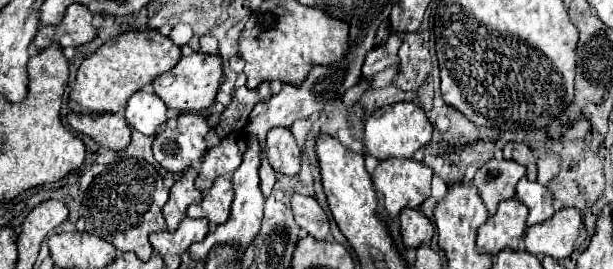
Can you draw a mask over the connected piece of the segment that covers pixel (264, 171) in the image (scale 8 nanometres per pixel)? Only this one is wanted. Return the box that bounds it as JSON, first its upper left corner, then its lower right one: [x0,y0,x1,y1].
[259,151,275,197]

